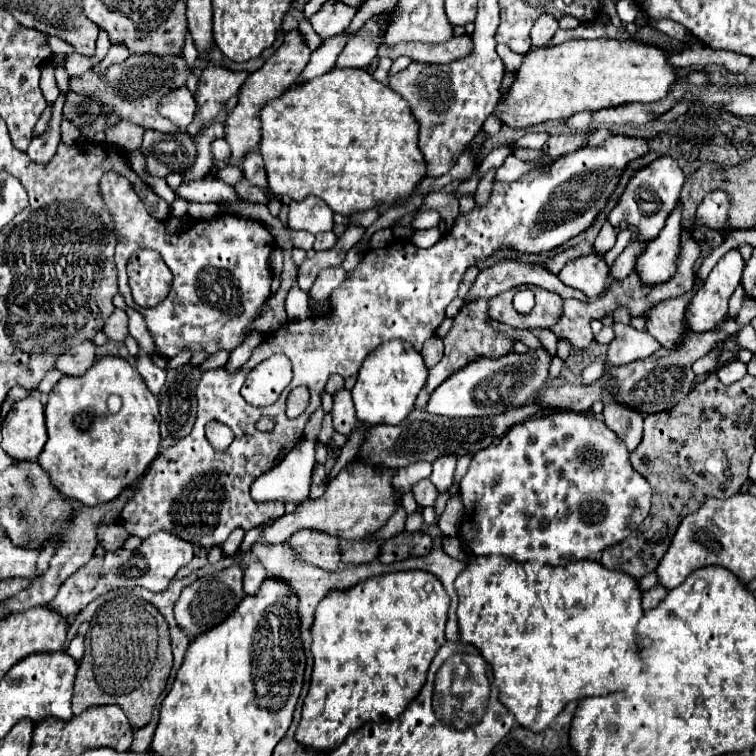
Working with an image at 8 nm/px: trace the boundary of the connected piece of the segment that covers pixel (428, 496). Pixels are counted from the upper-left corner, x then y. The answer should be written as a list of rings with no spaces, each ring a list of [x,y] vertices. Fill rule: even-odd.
[[[422,479],[420,483],[416,483],[412,487],[412,495],[420,507],[430,507],[430,505],[434,505],[438,491],[436,491],[436,487],[432,487],[430,479]]]

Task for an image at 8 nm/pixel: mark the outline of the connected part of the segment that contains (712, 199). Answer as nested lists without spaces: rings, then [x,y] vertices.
[[[712,191],[706,195],[704,205],[698,207],[698,219],[710,229],[722,229],[728,213],[728,195],[724,191]]]

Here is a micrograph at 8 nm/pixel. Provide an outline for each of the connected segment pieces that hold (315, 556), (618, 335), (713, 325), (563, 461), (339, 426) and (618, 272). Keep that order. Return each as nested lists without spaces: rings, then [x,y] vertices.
[[[298,531],[288,539],[290,549],[296,553],[298,561],[316,565],[324,571],[338,571],[342,561],[338,553],[340,537],[316,535],[314,531]]]
[[[614,323],[614,341],[608,345],[606,353],[606,365],[608,367],[618,367],[618,365],[628,365],[632,361],[650,357],[652,353],[658,351],[660,343],[652,339],[652,335],[644,331],[636,331],[630,325]]]
[[[730,249],[718,263],[716,267],[710,271],[710,275],[706,277],[704,285],[692,295],[688,307],[686,307],[686,323],[692,327],[694,333],[706,333],[706,331],[716,331],[720,327],[720,323],[726,321],[728,317],[728,299],[734,293],[734,289],[740,285],[740,275],[744,269],[744,259],[740,257],[740,253],[736,249]]]
[[[562,411],[562,413],[552,413],[546,417],[538,417],[538,419],[526,419],[524,423],[518,423],[516,427],[512,427],[508,431],[508,435],[504,435],[500,439],[498,445],[486,447],[484,451],[478,451],[472,457],[472,463],[468,467],[468,473],[464,475],[462,483],[460,483],[460,495],[464,501],[464,509],[466,509],[466,517],[462,521],[460,527],[460,539],[464,541],[464,545],[474,553],[474,555],[506,555],[518,563],[548,563],[548,565],[568,565],[572,561],[582,561],[582,559],[594,559],[600,551],[604,551],[610,545],[622,543],[648,515],[650,511],[650,495],[652,489],[648,485],[648,481],[638,475],[636,471],[632,471],[630,465],[630,453],[624,447],[624,441],[614,435],[614,431],[610,431],[606,427],[606,423],[594,415],[586,415],[586,413],[570,413],[570,411]]]
[[[342,389],[334,397],[334,409],[332,409],[332,421],[334,421],[334,431],[342,435],[350,435],[358,427],[356,411],[354,411],[354,401],[352,393]]]
[[[628,243],[624,253],[610,265],[610,277],[620,281],[626,279],[634,271],[634,261],[636,261],[636,251],[642,251],[646,243]]]

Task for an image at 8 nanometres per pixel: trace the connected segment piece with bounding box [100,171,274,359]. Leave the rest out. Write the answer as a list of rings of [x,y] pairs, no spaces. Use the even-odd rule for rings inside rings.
[[[114,171],[106,173],[100,181],[100,193],[116,225],[118,243],[114,261],[118,269],[118,291],[128,307],[144,315],[158,353],[172,359],[182,349],[190,349],[192,353],[206,351],[212,355],[220,349],[232,351],[238,347],[250,335],[250,323],[260,315],[270,297],[270,253],[274,249],[270,231],[260,221],[222,213],[212,219],[190,221],[192,225],[172,233],[166,229],[164,221],[154,219],[146,211],[130,181]],[[136,249],[158,251],[174,275],[168,297],[156,307],[138,307],[130,295],[126,263]]]

